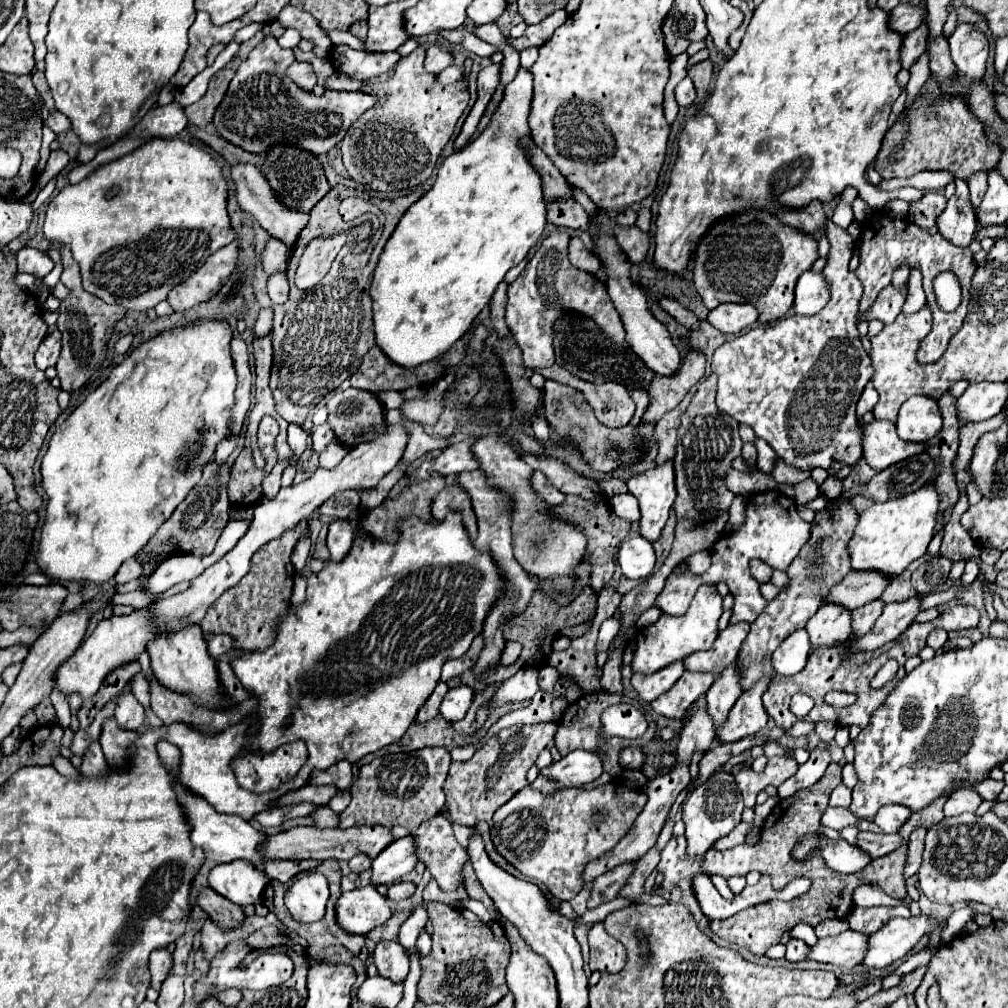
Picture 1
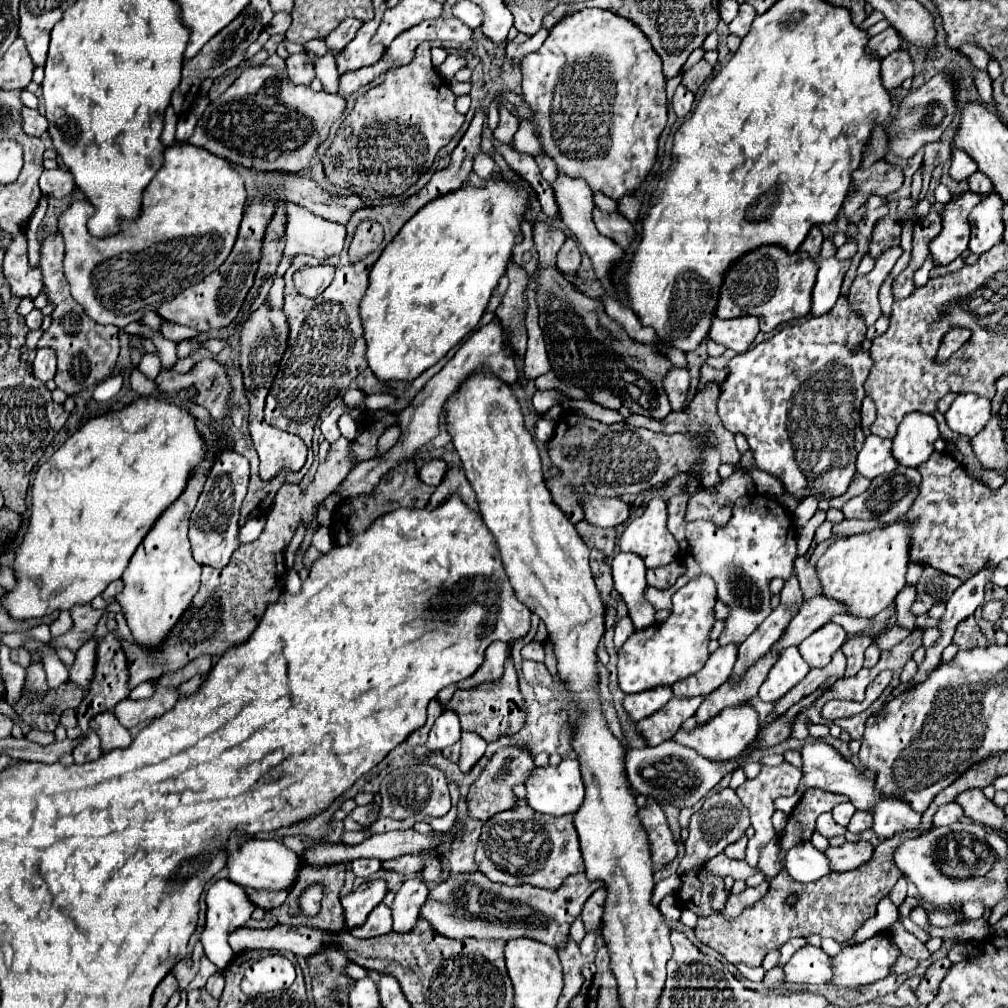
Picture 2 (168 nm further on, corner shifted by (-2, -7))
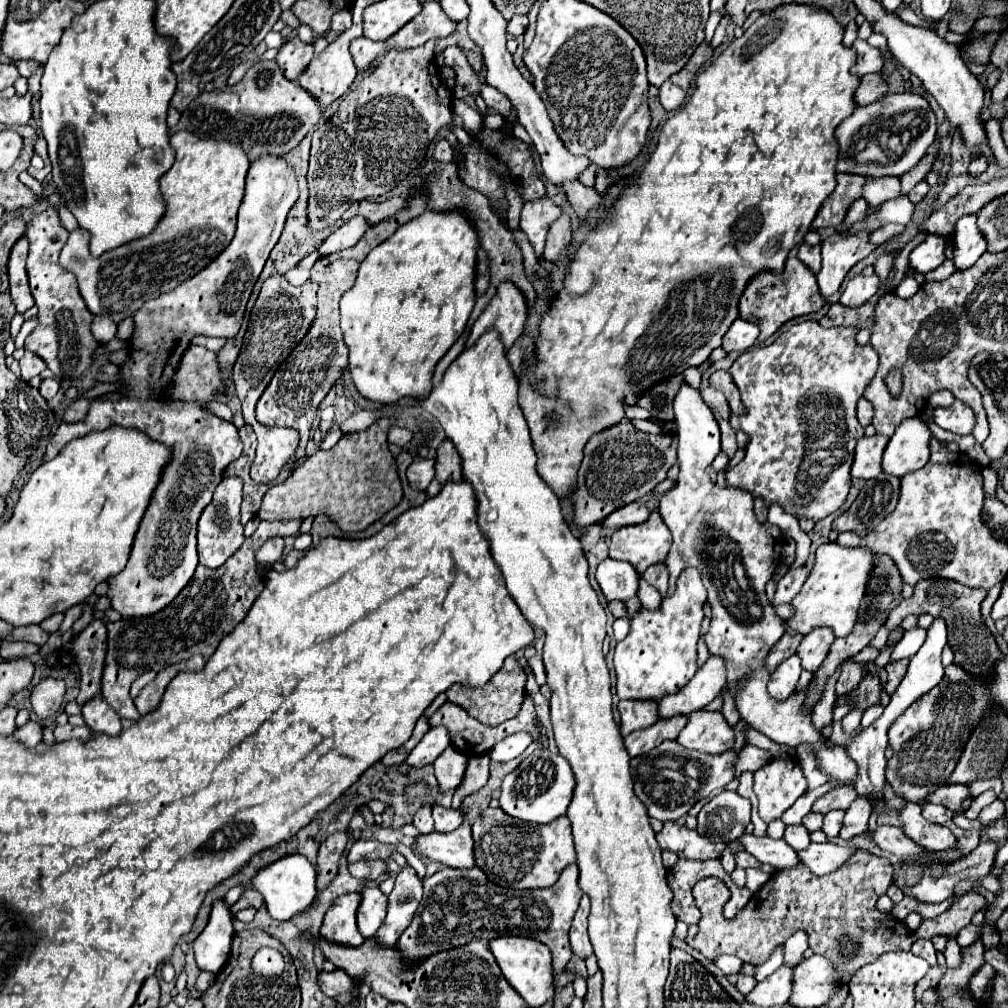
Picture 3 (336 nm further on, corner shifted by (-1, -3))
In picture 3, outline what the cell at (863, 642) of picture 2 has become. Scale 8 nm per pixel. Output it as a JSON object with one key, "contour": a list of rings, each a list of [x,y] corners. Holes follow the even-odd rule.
{"contour":[[[845,659],[843,665],[841,665],[841,675],[837,679],[837,695],[843,695],[843,693],[849,693],[857,681],[861,679],[863,675],[863,665],[861,663],[855,663],[853,659]]]}

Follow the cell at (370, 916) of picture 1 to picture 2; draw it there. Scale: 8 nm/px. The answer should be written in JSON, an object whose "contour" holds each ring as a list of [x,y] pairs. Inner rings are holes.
{"contour":[[[380,903],[374,907],[374,911],[368,915],[366,923],[358,929],[352,929],[354,937],[360,939],[370,939],[370,937],[378,937],[378,935],[386,935],[392,931],[392,915],[390,915],[390,907]]]}

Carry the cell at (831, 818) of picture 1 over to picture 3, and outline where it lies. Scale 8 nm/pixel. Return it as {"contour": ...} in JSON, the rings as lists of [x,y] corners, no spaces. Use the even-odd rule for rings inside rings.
{"contour":[[[807,813],[805,817],[803,817],[803,825],[809,829],[809,833],[813,833],[813,831],[819,831],[821,829],[821,825],[823,825],[823,815],[821,813]]]}

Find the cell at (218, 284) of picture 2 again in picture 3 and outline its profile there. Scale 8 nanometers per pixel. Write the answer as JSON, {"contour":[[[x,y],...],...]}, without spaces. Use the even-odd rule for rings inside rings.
{"contour":[[[267,155],[253,161],[247,173],[245,197],[239,207],[237,233],[229,247],[201,273],[181,283],[177,289],[145,303],[133,315],[137,327],[129,339],[131,361],[121,367],[121,381],[125,381],[125,393],[129,397],[115,403],[93,401],[85,419],[75,423],[61,422],[47,445],[45,459],[53,459],[75,437],[83,437],[95,429],[107,429],[109,425],[121,425],[135,427],[151,439],[175,449],[139,525],[127,567],[109,577],[107,597],[111,599],[113,609],[123,617],[147,617],[159,613],[191,581],[197,569],[197,519],[211,501],[213,489],[219,485],[225,467],[241,455],[241,439],[233,423],[205,411],[201,403],[161,403],[157,395],[165,393],[193,335],[201,333],[225,339],[237,335],[255,279],[279,241],[285,217],[297,197],[295,171],[283,157]]]}

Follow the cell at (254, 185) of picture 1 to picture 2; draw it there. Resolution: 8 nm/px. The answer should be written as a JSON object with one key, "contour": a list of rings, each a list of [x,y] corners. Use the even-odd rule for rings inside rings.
{"contour":[[[286,203],[288,223],[286,223],[286,249],[284,255],[312,255],[326,259],[342,251],[346,239],[346,227],[340,223],[326,221],[308,209]]]}

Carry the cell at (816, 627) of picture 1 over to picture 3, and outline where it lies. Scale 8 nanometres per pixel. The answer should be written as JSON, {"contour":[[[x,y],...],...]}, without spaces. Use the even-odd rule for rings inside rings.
{"contour":[[[817,627],[809,635],[805,635],[801,645],[797,647],[797,655],[801,657],[803,669],[815,673],[825,661],[833,641],[835,641],[835,633],[829,627]]]}

